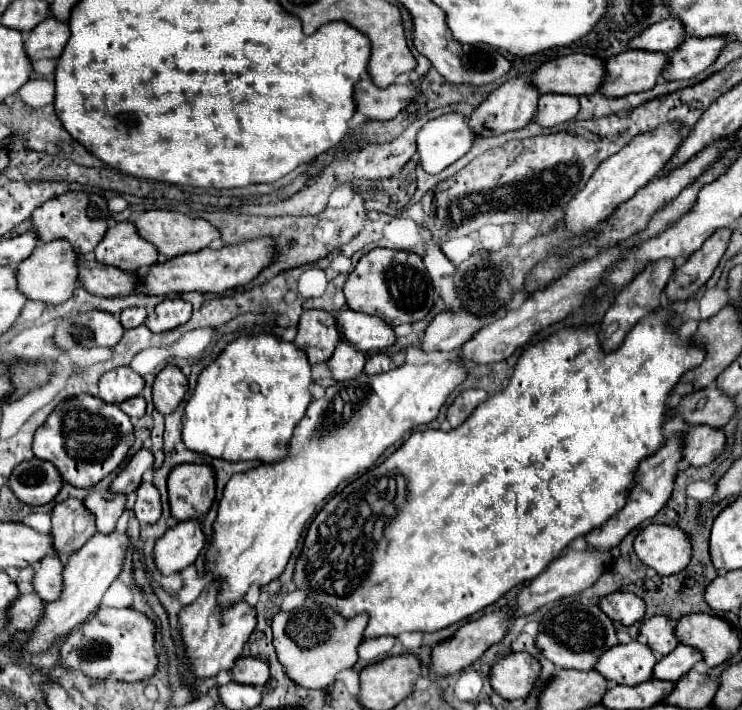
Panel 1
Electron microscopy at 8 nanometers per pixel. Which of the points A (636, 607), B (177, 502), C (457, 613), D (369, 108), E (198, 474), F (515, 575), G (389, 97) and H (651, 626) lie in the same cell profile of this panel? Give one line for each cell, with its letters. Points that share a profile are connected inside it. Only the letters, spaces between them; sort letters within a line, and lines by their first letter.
A
B E
C F
D G
H

